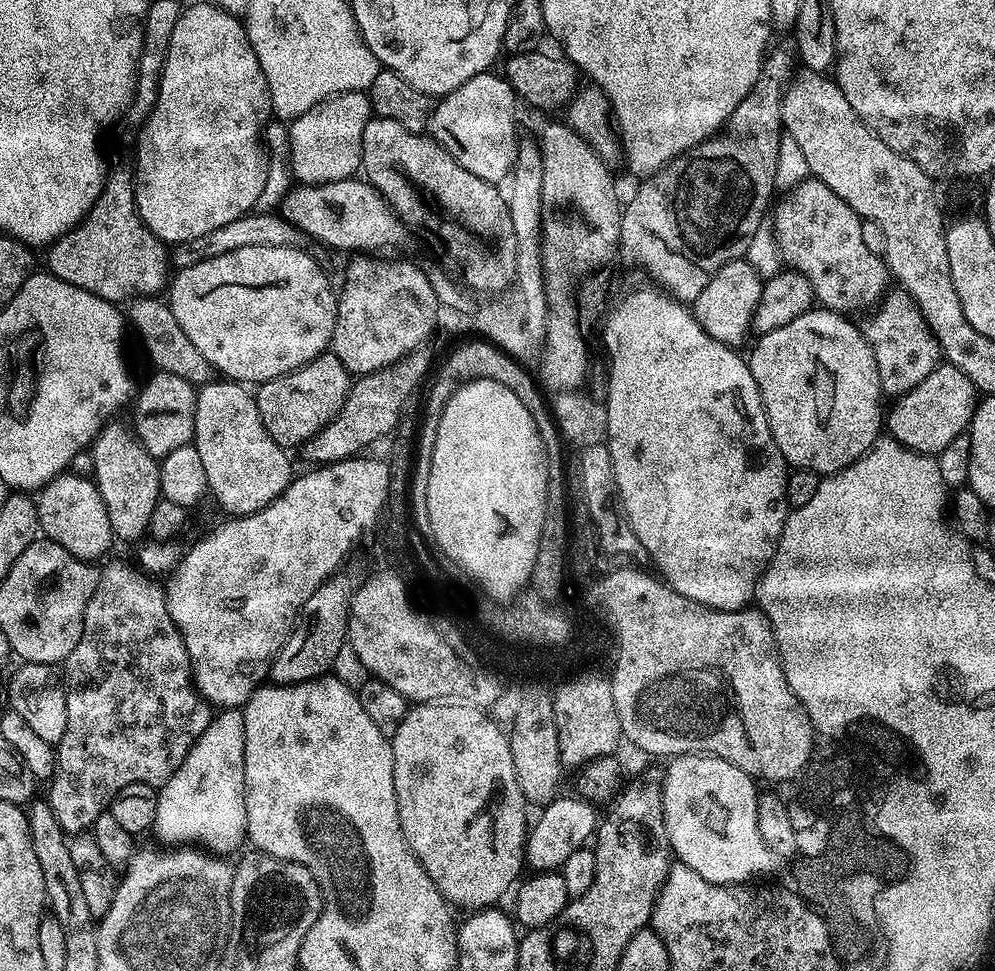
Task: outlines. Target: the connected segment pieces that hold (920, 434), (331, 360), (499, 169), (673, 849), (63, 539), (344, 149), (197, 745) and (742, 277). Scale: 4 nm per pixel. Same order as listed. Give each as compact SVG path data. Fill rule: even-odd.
M941 362L936 365L914 390L905 396L899 397L892 408L892 413L887 413L886 428L890 431L891 439L905 444L910 450L925 454L941 452L954 438L965 435L971 422L972 415L976 412L978 393L970 378L962 374L953 364Z
M331 351L315 356L310 363L287 372L273 380L259 385L254 395L258 414L262 414L262 422L281 448L292 450L292 447L303 446L309 438L316 436L324 427L340 413L348 398L350 373L342 366L342 362Z
M495 71L479 72L470 82L462 82L458 90L447 92L435 101L432 118L428 122L428 132L432 139L437 140L445 150L470 174L482 178L486 182L497 185L499 180L505 178L507 171L514 165L518 133L516 134L516 104L518 97L512 85L503 75L495 76Z
M685 754L675 757L669 764L672 765L668 772L666 768L663 773L662 810L671 855L679 863L690 866L694 874L702 874L702 878L715 884L742 884L770 871L774 857L762 842L762 834L758 834L757 781L739 764L707 754Z
M75 474L55 476L49 484L39 489L35 502L36 513L40 519L39 531L47 539L70 550L70 554L80 560L96 562L114 544L110 514L106 514L106 502L102 502L102 494L96 489L95 479Z
M340 92L337 96L318 102L318 106L310 106L306 114L291 121L288 132L288 160L292 163L292 172L301 185L329 184L339 180L353 179L361 171L362 130L366 130L366 122L372 119L372 104L364 92Z
M226 708L213 715L210 726L198 737L176 772L159 785L156 813L152 822L164 846L199 846L212 854L228 854L246 840L246 802L244 801L244 713Z
M741 258L730 262L722 266L716 277L706 286L706 290L698 294L698 298L694 301L695 318L702 326L702 330L710 334L710 338L728 345L729 348L739 349L740 343L752 332L754 310L758 306L758 298L763 289L760 275L747 260Z

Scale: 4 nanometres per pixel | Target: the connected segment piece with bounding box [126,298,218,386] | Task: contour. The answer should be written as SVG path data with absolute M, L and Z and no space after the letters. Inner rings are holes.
M141 298L131 301L129 312L126 312L127 319L136 327L136 332L140 335L140 340L144 343L144 352L152 359L152 368L158 372L174 374L177 378L186 378L194 386L211 384L217 379L216 367L210 362L206 362L206 357L202 355L194 342L182 334L182 326L178 326L178 318L170 310L170 306L160 298Z

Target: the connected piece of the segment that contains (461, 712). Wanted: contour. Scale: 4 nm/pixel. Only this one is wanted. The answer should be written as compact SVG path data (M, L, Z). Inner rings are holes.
M463 702L413 703L408 709L406 718L402 718L402 726L398 726L396 733L390 738L392 757L394 758L394 794L396 795L396 802L398 804L398 818L402 826L402 834L406 838L410 850L416 855L418 862L424 867L426 874L434 882L434 886L438 886L438 890L443 894L444 899L456 910L459 910L459 908L483 910L501 903L499 900L507 894L508 887L510 887L510 892L513 885L521 879L520 867L523 869L526 864L524 844L528 840L528 833L530 831L530 816L528 820L527 814L524 813L526 801L516 781L514 762L510 754L510 742L508 741L505 729L503 727L500 729L486 713L479 711L482 711L479 707ZM503 792L504 828L492 828L492 816L488 813L488 803L491 802L492 795L500 796Z

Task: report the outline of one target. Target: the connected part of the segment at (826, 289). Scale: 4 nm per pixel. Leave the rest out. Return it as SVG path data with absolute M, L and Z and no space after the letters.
M815 178L803 180L781 196L784 197L781 198L780 205L779 200L775 205L776 228L774 227L776 248L780 252L781 261L791 271L801 272L811 282L813 297L829 312L853 314L859 308L871 309L885 295L889 287L887 284L890 284L890 273L881 257L866 250L866 242L862 239L861 216L850 206L846 206L846 202L842 202L842 198L838 198L834 190L830 190L830 186Z

